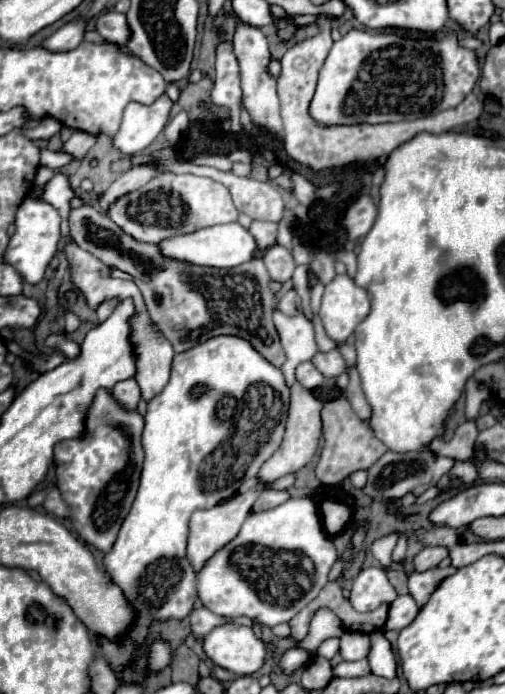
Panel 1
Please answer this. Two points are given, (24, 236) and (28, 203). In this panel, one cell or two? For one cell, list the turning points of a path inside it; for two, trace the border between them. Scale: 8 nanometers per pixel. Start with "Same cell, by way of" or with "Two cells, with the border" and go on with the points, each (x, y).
Same cell, by way of (24, 220)

